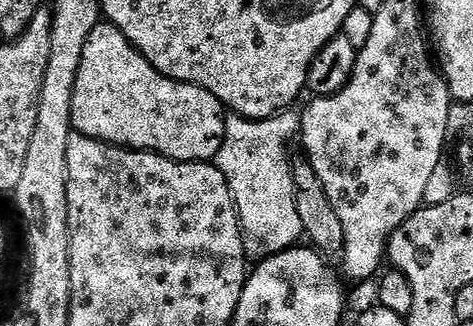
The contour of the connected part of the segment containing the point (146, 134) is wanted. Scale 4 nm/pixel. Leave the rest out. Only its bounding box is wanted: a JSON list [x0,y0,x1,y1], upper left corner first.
[71,22,227,162]

